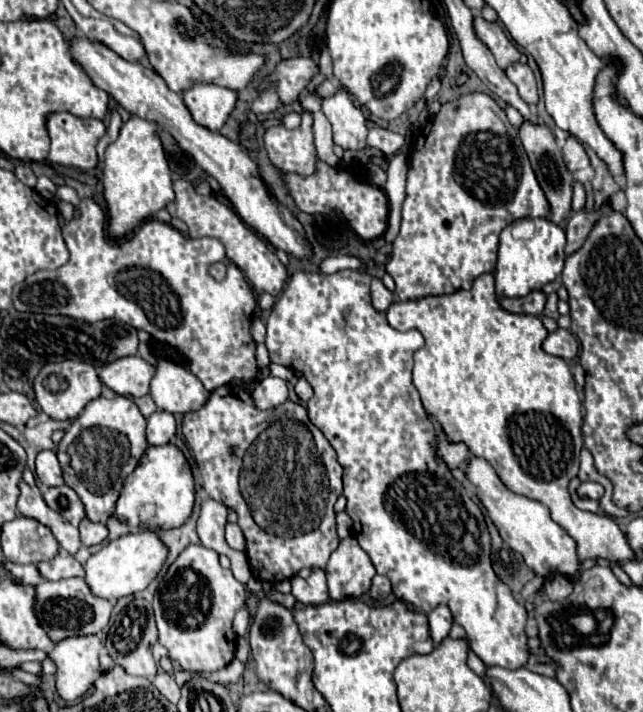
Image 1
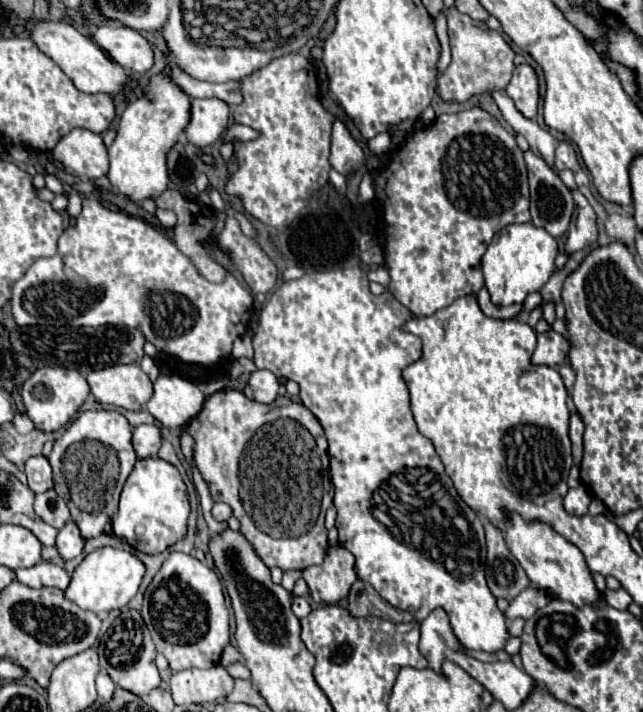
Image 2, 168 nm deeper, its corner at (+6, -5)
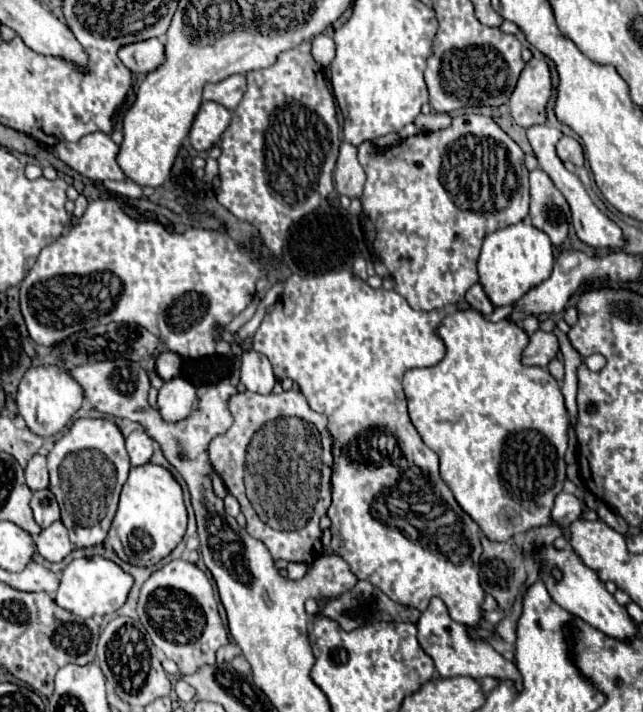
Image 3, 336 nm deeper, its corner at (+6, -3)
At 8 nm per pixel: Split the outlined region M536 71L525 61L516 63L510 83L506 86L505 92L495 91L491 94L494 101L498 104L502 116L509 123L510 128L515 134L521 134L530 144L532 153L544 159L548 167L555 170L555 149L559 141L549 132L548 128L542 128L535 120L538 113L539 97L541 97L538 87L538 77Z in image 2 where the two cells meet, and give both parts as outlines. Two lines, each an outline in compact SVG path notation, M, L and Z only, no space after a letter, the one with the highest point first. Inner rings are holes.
M525 61L516 63L510 83L506 86L505 92L514 105L524 117L535 119L538 113L539 97L538 77L536 71Z
M495 91L491 94L498 104L502 116L509 123L515 134L521 134L530 144L532 153L544 159L548 167L555 170L555 149L559 141L549 132L548 128L542 128L535 119L528 119L516 109L514 101L506 95L506 92Z

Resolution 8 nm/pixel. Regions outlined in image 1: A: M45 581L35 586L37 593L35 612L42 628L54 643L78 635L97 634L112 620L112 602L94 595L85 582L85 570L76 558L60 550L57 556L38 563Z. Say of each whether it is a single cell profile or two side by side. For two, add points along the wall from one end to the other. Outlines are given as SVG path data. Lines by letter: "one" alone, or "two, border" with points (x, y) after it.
A: two, border (84, 577), (73, 576), (45, 581)

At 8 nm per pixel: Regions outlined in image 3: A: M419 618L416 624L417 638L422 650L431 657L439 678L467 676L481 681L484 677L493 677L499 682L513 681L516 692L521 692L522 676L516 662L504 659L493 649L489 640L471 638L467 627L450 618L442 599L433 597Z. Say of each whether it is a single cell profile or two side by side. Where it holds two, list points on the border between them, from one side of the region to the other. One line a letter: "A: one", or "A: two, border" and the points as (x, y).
A: one

